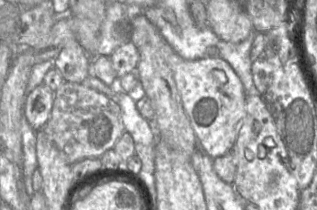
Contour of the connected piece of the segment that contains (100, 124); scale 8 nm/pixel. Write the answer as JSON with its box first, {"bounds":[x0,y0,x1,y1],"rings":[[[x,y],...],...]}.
{"bounds":[42,81,125,165],"rings":[[[67,81],[54,91],[50,118],[42,130],[70,165],[86,158],[100,158],[114,147],[125,131],[121,108],[115,98],[110,98],[83,83]]]}

